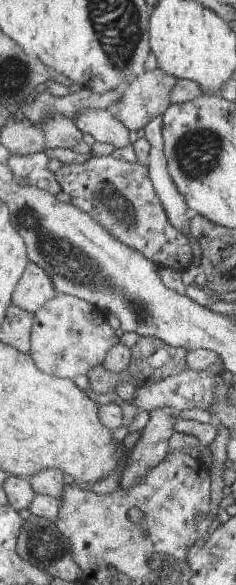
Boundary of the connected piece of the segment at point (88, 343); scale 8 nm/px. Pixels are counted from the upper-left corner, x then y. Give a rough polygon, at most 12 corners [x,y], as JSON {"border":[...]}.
{"border":[[58,293],[36,313],[30,351],[72,380],[119,343],[89,300]]}

